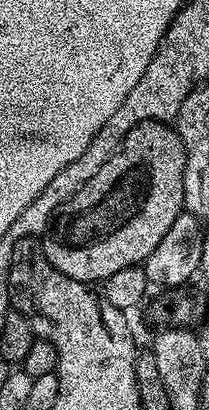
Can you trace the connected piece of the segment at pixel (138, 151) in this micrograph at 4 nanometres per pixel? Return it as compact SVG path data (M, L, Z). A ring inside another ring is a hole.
M143 121L138 123L138 127L131 129L127 138L122 139L122 143L114 151L114 155L110 155L110 159L106 159L106 163L102 163L98 175L94 175L94 179L87 181L65 205L61 205L57 209L56 216L52 218L44 233L48 234L42 237L46 259L50 259L50 263L58 271L62 271L62 275L66 275L70 279L78 279L79 281L89 283L103 283L110 275L117 274L121 269L131 265L143 266L144 260L150 255L150 251L154 251L154 247L158 247L158 243L162 240L162 235L166 235L166 231L170 231L170 226L174 224L174 219L178 219L178 215L184 212L182 171L186 171L186 151L184 150L182 139L176 133L175 128L171 124L162 121Z

